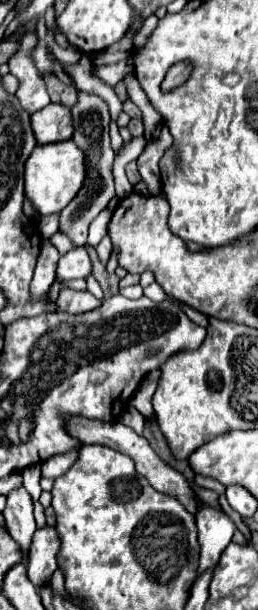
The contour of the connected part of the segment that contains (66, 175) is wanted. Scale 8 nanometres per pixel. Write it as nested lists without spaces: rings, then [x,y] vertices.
[[[63,140],[61,144],[39,144],[25,164],[25,194],[41,216],[61,212],[77,196],[83,182],[85,154],[77,150],[73,140]]]

